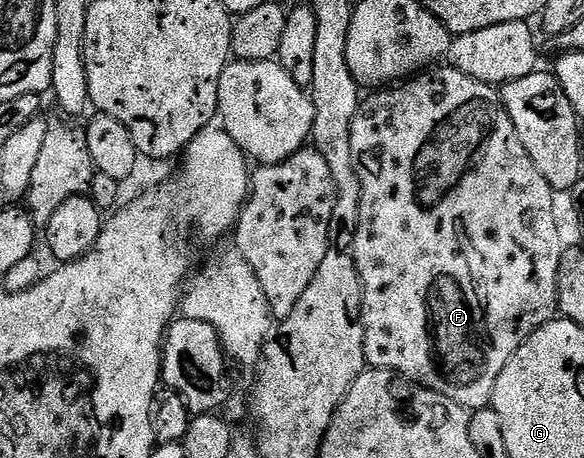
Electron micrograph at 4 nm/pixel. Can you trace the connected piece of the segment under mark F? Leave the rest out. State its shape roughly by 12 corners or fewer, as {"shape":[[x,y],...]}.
{"shape":[[492,86],[364,96],[372,369],[468,411],[563,247]]}

